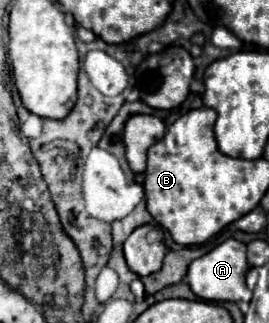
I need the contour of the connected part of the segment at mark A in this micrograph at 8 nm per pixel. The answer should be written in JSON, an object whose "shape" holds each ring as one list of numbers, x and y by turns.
{"shape":[[226,239,224,243,220,243,218,247,214,247,206,255,190,263,186,281,194,291,194,295,204,301,246,301,248,303,252,297,252,291,246,287,246,281,244,281,246,271,248,271,246,245,236,239]]}

